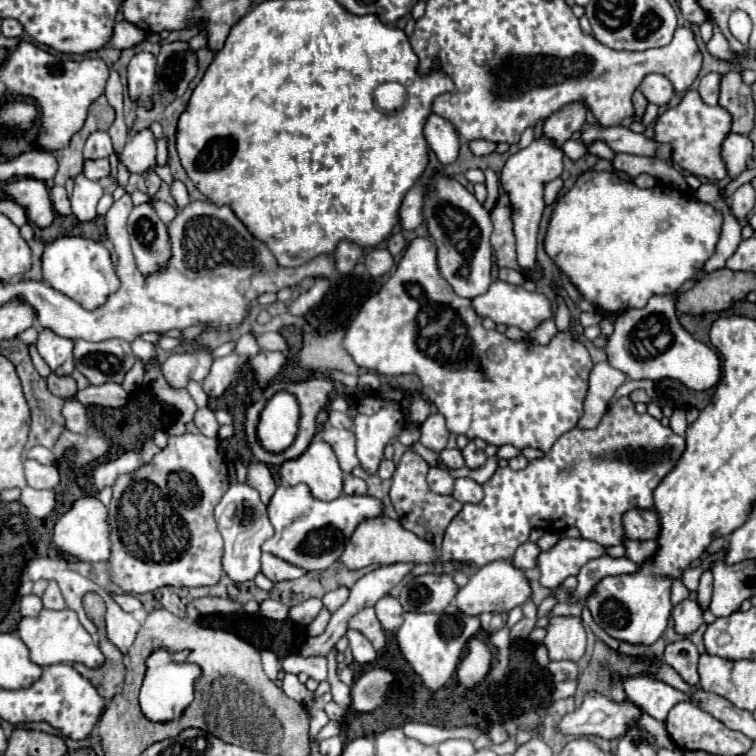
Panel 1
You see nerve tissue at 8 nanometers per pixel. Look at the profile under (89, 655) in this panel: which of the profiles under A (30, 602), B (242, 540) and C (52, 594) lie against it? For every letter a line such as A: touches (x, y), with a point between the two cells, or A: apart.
A: touches (32, 616)
B: apart
C: touches (54, 609)

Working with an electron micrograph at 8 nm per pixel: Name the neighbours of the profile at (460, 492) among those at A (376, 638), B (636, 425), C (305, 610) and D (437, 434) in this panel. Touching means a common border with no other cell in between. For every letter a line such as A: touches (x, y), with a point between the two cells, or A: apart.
A: apart
B: touches (480, 500)
C: apart
D: apart

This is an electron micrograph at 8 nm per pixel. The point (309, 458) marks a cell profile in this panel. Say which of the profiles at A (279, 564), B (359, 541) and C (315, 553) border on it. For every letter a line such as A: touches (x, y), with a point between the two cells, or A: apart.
A: apart
B: apart
C: touches (310, 491)

